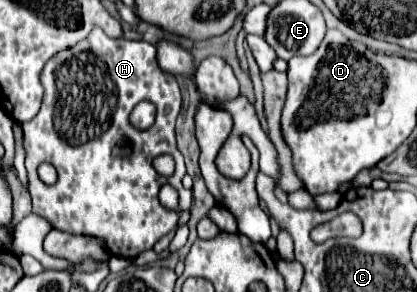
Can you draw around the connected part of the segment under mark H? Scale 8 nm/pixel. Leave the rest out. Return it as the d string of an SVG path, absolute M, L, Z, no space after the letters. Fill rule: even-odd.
M100 28L92 30L92 34L78 42L76 46L56 54L54 58L48 60L48 64L44 66L42 70L42 86L44 86L44 100L42 100L42 108L40 112L30 120L30 122L24 122L22 124L22 130L24 130L24 148L28 152L28 190L30 190L30 196L32 196L32 212L42 216L44 220L48 220L52 224L52 228L56 230L62 230L62 232L70 232L70 234L90 234L90 236L100 236L108 242L108 250L110 254L114 256L122 256L122 258L130 258L134 260L138 254L142 254L144 250L150 250L162 236L166 236L168 232L172 232L176 226L178 226L178 218L180 214L178 212L172 212L172 210L166 210L160 200L158 200L158 190L164 186L164 184L172 184L178 194L180 194L180 210L188 210L190 208L190 202L192 202L192 192L186 190L182 186L182 176L186 174L186 166L182 154L176 150L176 138L174 138L174 124L176 124L176 116L180 112L180 88L178 88L178 82L172 74L164 72L158 62L156 62L156 48L148 42L136 42L136 40L126 40L126 38L108 38ZM140 100L150 100L156 104L158 112L156 112L156 122L148 128L148 130L136 130L128 116L132 112L132 108L140 102ZM160 154L170 154L174 158L174 174L172 176L162 176L156 172L154 168L154 158L160 156ZM42 162L50 162L56 172L58 172L58 182L54 186L46 186L40 178L38 178L38 172L36 168L42 164Z

